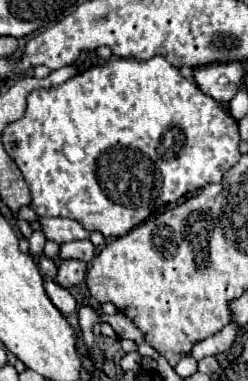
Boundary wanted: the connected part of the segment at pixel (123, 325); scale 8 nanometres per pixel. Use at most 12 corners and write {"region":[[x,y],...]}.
{"region":[[99,312],[101,322],[109,322],[121,338],[137,344],[143,334],[125,314]]}

